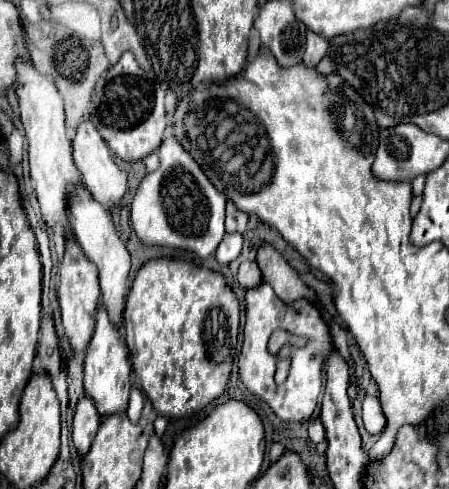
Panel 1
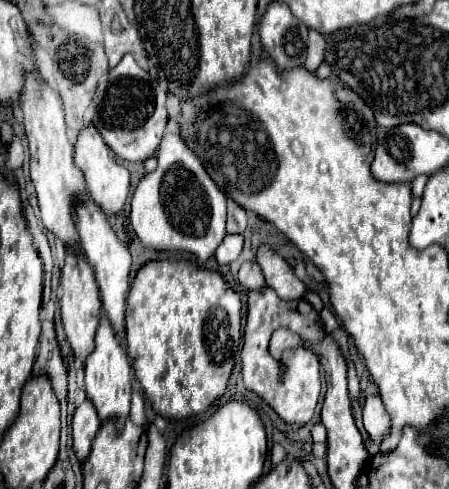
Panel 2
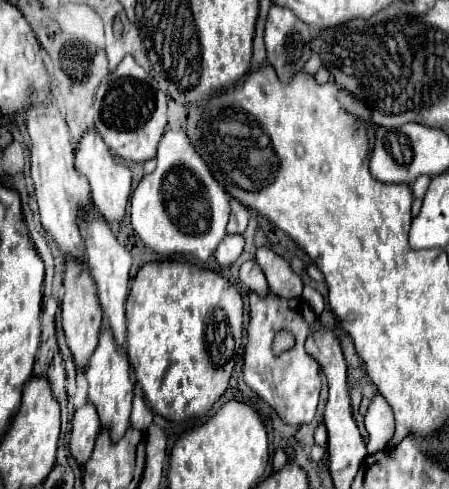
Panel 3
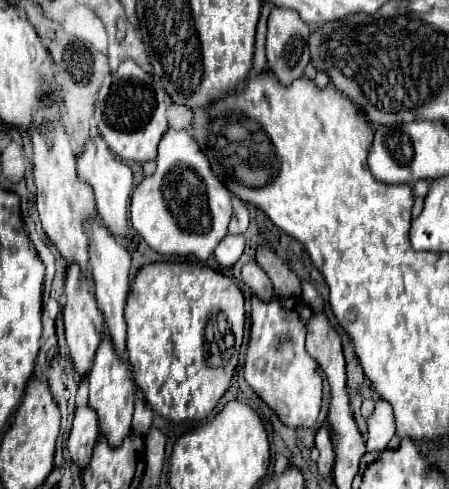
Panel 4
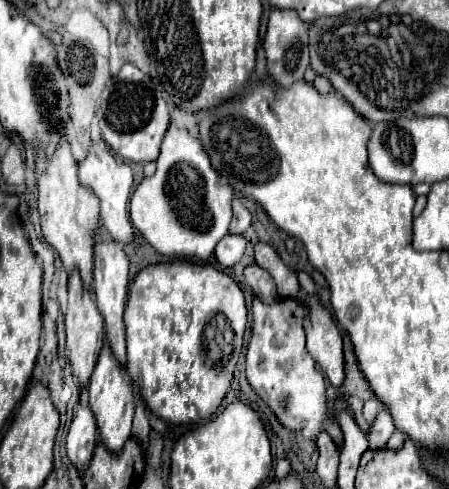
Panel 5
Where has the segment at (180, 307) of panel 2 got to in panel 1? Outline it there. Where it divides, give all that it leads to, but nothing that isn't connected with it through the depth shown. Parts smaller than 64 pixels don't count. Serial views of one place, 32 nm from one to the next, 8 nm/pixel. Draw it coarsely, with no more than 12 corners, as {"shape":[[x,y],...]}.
{"shape":[[146,262],[130,362],[160,416],[224,394],[240,306],[220,272]]}

